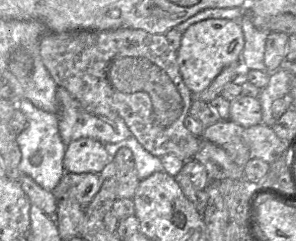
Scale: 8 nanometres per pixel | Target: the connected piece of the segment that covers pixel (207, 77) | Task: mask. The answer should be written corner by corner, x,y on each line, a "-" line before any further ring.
209,18
189,26
181,36
176,58
184,84
193,94
205,90
215,77
233,62
239,62
244,34
238,20

